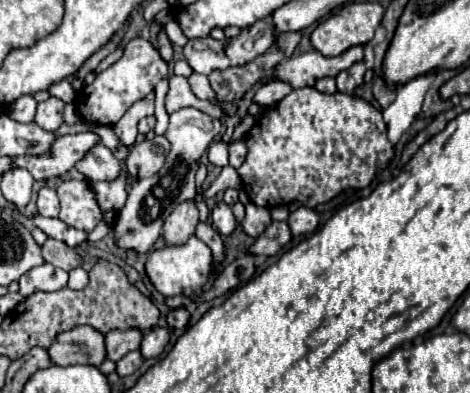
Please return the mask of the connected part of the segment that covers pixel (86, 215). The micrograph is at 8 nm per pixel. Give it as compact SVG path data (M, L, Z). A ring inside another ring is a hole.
M68 179L58 185L58 197L60 197L60 219L76 229L92 231L100 219L102 209L96 201L96 193L90 181L86 179Z

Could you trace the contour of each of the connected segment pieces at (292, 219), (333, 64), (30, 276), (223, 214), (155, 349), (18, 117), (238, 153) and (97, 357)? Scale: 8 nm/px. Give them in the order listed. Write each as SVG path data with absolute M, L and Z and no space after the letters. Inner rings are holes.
M298 207L294 213L290 213L288 217L288 225L292 229L292 235L294 237L300 237L300 235L308 235L308 233L314 233L316 227L320 223L320 217L314 209L310 207Z
M364 45L350 47L338 57L324 57L318 51L308 51L302 55L294 55L290 59L280 61L274 67L274 77L288 81L294 89L298 87L312 87L320 77L336 77L340 71L346 71L354 63L364 61Z
M44 263L20 277L20 295L28 297L36 291L58 291L66 283L68 283L68 273L64 269Z
M220 201L214 209L212 209L212 225L220 235L230 235L236 229L236 219L232 213L232 207L228 207L224 201Z
M154 327L150 329L148 333L144 333L144 339L142 339L142 347L140 347L140 353L150 359L150 357L158 357L164 347L168 345L170 341L170 331L166 327Z
M22 95L20 99L16 99L16 103L10 103L6 113L20 123L32 123L34 121L34 113L36 113L36 101L32 95Z
M234 141L234 143L230 143L228 145L228 155L230 155L230 165L234 167L234 169L238 169L242 163L244 163L244 159L246 159L246 145L242 143L242 141Z
M80 325L66 333L60 333L52 347L48 349L50 359L56 365L76 365L88 363L100 367L106 359L104 335L94 327Z

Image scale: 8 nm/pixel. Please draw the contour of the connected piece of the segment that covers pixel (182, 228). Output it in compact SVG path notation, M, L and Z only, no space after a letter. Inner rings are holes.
M194 201L180 203L166 219L162 227L162 237L166 245L180 245L186 243L188 237L196 231L198 223L198 209L194 207Z

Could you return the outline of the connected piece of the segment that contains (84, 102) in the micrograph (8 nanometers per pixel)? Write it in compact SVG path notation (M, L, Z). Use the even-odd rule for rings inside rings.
M136 37L130 43L126 43L124 53L116 63L112 63L108 69L96 75L92 85L80 89L78 111L92 125L114 125L132 107L134 101L144 99L154 89L154 85L166 77L168 77L166 61L160 57L160 53L152 47L150 41Z

